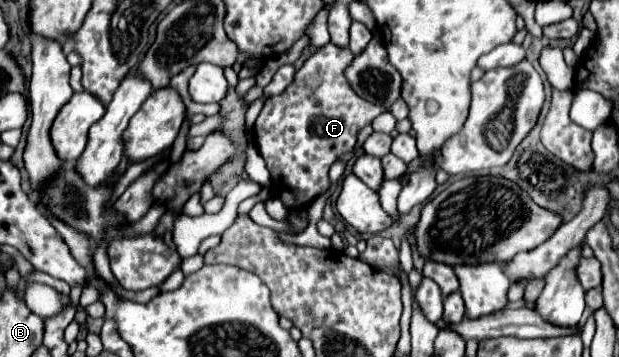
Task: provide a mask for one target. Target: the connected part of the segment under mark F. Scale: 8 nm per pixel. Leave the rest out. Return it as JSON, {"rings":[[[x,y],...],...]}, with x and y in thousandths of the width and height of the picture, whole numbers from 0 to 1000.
{"rings":[[[535,118],[512,134],[512,146],[493,168],[486,196],[480,196],[473,230],[454,263],[435,275],[422,319],[415,325],[412,409],[418,415],[422,437],[431,454],[431,476],[438,482],[438,549],[451,555],[464,588],[493,588],[512,549],[525,543],[535,515],[528,499],[535,459],[548,437],[567,426],[577,398],[577,375],[590,353],[596,353],[603,331],[622,314],[619,297],[599,291],[583,269],[577,269],[561,235],[554,202],[567,168],[570,168],[570,146],[564,134],[548,134]]]}

